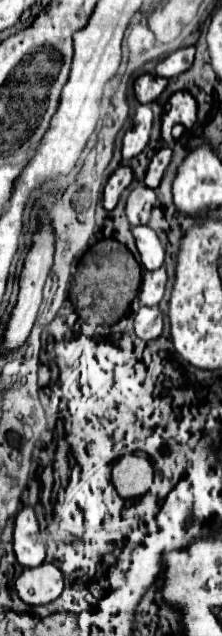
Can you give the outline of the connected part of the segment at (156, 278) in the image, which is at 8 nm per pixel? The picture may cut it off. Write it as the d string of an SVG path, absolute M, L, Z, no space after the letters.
M164 268L144 272L138 298L144 306L156 306L164 296L164 288L166 288L166 270Z

